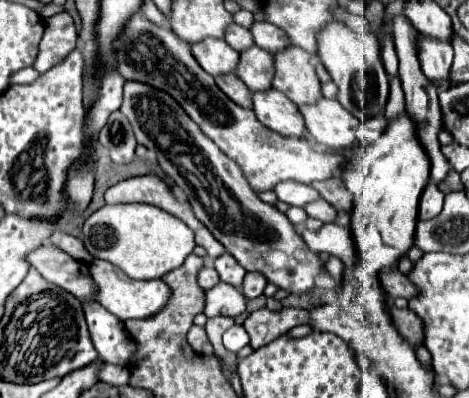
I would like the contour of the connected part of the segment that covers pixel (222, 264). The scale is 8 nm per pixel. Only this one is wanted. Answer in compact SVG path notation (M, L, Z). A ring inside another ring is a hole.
M223 253L223 255L219 255L217 259L215 259L215 269L217 269L217 273L219 273L219 279L223 281L223 283L229 283L229 285L233 285L233 287L241 287L241 283L243 283L243 277L245 277L245 269L235 261L235 257L233 255L229 255L229 253Z

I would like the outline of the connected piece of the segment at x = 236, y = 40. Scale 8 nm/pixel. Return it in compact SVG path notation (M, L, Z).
M231 23L225 31L225 41L235 49L235 51L245 51L249 47L253 47L253 39L251 39L251 33L237 25L237 23Z

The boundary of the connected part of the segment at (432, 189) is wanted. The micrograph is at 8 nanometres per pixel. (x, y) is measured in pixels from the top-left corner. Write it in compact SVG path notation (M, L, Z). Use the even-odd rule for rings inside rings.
M429 183L419 199L419 219L435 219L439 211L443 209L443 193L437 185Z

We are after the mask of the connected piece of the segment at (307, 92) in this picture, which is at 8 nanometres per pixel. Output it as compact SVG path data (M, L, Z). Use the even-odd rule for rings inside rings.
M295 45L273 55L273 87L285 93L297 105L315 103L317 99L321 99L319 79L315 75L311 59L313 57L307 51Z

